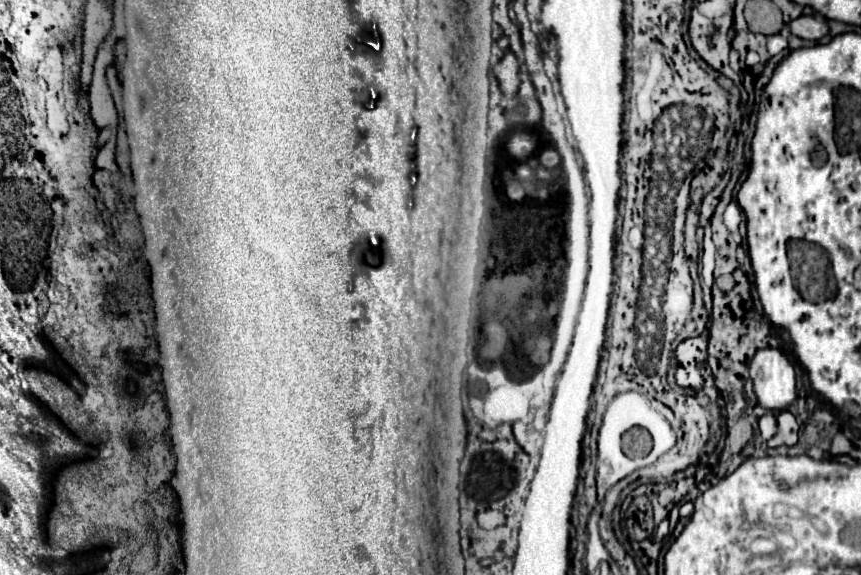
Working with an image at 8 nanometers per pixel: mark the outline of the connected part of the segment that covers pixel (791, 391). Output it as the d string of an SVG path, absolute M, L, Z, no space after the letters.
M759 349L751 359L751 379L759 405L781 411L795 399L795 369L789 357L777 349Z

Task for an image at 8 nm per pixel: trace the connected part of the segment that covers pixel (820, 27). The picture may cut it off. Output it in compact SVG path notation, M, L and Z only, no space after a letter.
M801 15L799 19L789 23L789 29L793 35L807 39L807 41L819 41L825 35L829 35L829 25L823 17L809 17L809 15Z

